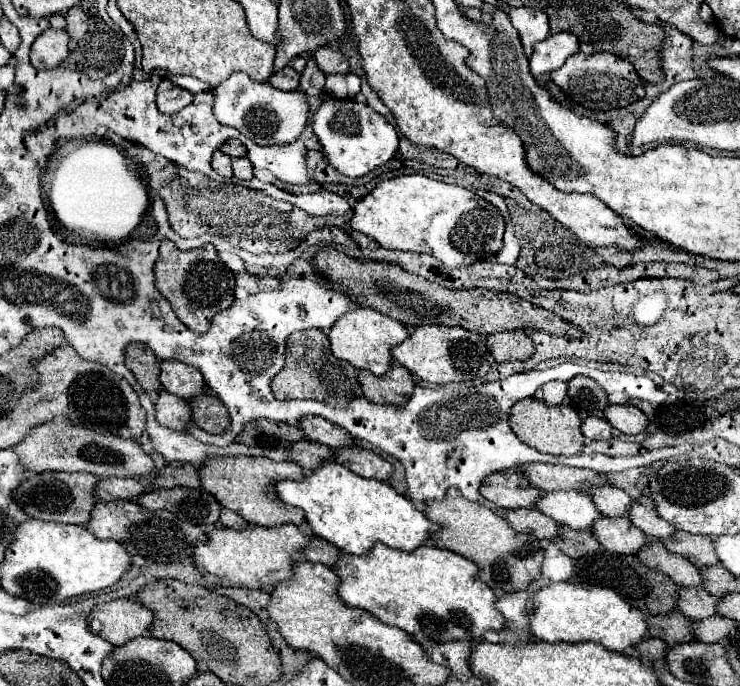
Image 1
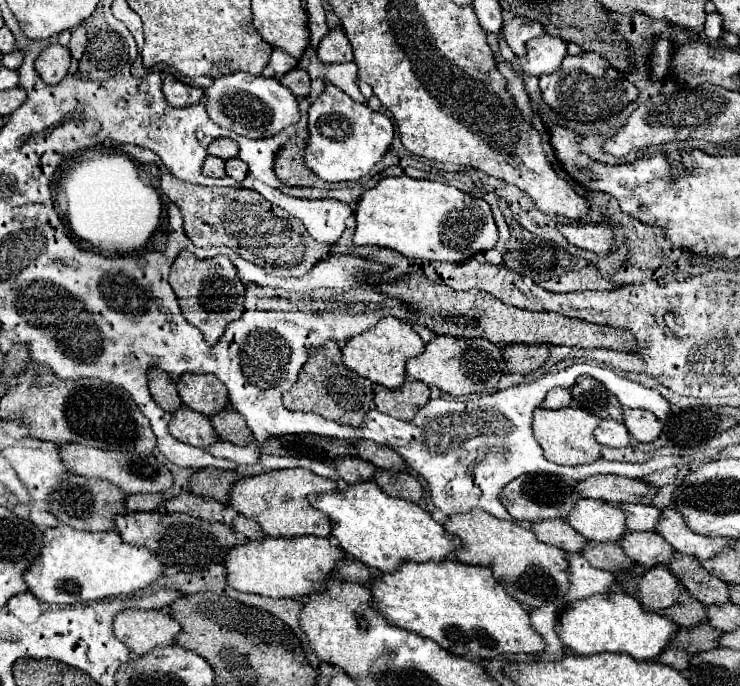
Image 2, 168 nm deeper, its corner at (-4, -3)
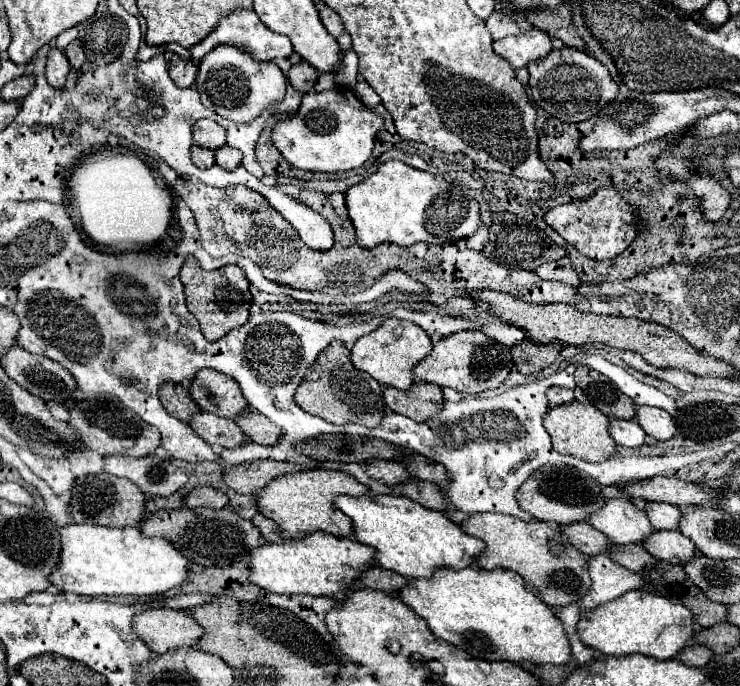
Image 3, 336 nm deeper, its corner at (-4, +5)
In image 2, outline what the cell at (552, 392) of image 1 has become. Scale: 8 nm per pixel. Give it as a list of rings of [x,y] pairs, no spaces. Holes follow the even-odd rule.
[[[554,388],[546,394],[546,400],[544,400],[542,406],[544,408],[566,408],[566,406],[570,406],[570,400],[572,400],[572,396],[570,396],[568,390]]]

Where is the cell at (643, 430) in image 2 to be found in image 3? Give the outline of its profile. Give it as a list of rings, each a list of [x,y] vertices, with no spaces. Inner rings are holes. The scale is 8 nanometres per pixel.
[[[640,406],[636,410],[636,422],[654,440],[670,440],[676,434],[676,424],[668,412],[652,406]]]

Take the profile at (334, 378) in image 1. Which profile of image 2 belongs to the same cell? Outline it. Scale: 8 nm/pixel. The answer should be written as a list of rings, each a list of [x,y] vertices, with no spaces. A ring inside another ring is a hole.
[[[328,342],[320,348],[314,348],[300,370],[300,376],[296,384],[284,392],[282,402],[288,410],[300,410],[300,412],[316,412],[328,420],[334,420],[338,424],[348,426],[360,426],[366,412],[374,408],[374,384],[356,372],[348,370],[342,364],[342,354],[336,342]]]

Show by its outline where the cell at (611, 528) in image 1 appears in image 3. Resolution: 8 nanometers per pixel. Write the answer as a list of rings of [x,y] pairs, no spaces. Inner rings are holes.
[[[658,530],[648,540],[644,540],[644,548],[658,560],[668,564],[686,564],[698,554],[696,544],[682,536],[678,530]]]

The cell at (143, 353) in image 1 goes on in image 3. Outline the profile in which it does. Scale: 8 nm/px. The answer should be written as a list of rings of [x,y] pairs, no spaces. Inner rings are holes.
[[[172,382],[162,384],[160,400],[170,416],[174,416],[186,424],[192,420],[194,414],[200,412],[198,404],[190,398],[190,392],[182,384],[172,384]]]

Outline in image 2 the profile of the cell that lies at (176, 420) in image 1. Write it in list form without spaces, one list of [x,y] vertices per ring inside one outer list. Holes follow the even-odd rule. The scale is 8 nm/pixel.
[[[182,406],[172,414],[168,430],[180,442],[186,442],[192,446],[208,446],[218,440],[210,424],[210,418],[206,418],[200,412],[190,410],[188,406]]]

